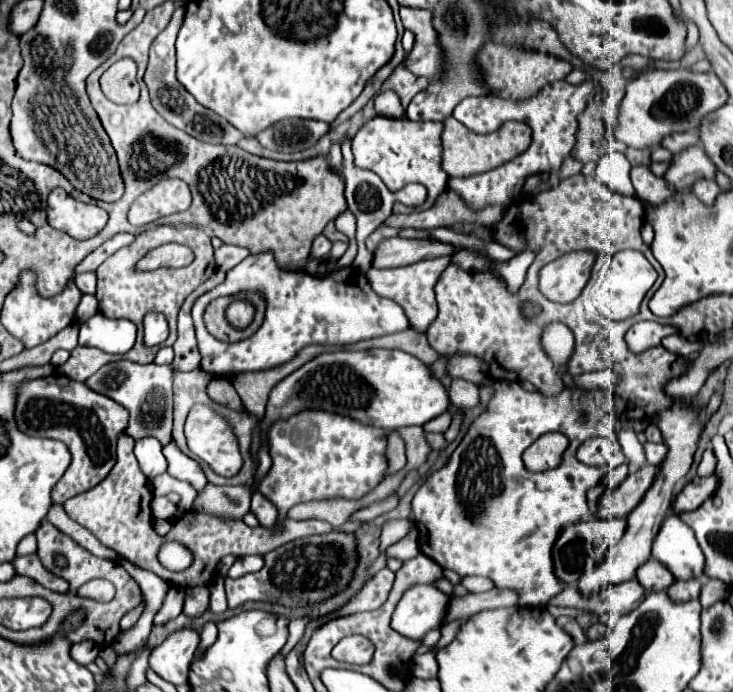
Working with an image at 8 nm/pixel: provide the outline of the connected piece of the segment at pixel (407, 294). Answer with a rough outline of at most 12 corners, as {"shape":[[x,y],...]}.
{"shape":[[448,255],[370,269],[374,293],[426,333],[438,313],[434,283]]}

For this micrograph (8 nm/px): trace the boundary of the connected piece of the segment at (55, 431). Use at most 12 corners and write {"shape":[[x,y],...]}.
{"shape":[[60,373],[24,381],[14,419],[72,453],[54,503],[116,463],[122,405]]}

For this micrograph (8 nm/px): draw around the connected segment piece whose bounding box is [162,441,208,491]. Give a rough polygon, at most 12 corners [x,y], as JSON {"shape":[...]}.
{"shape":[[174,441],[162,447],[172,477],[196,491],[208,481],[194,459]]}

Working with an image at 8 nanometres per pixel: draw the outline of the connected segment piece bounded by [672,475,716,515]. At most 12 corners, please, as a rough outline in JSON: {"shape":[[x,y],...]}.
{"shape":[[694,477],[674,499],[674,513],[698,509],[716,477]]}

